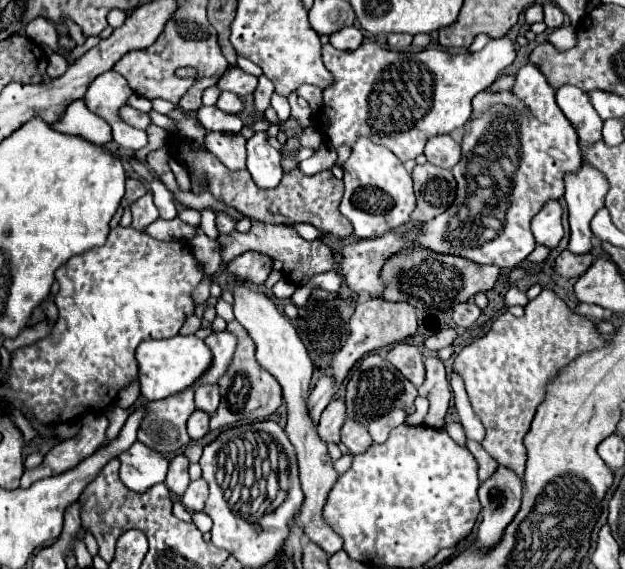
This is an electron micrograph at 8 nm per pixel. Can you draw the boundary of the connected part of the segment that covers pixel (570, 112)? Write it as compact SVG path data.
M562 86L556 90L556 102L576 128L582 152L602 140L602 118L592 108L586 92L576 86Z

